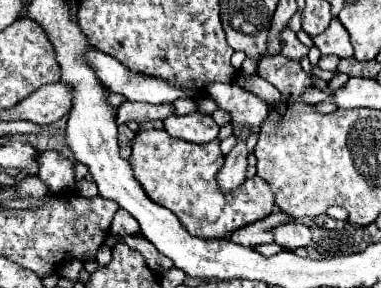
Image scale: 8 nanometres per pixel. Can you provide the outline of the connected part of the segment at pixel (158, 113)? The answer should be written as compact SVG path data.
M124 101L120 107L116 107L116 123L146 123L146 121L156 121L156 119L166 119L172 113L172 105L150 105L150 103L134 103L134 101Z

